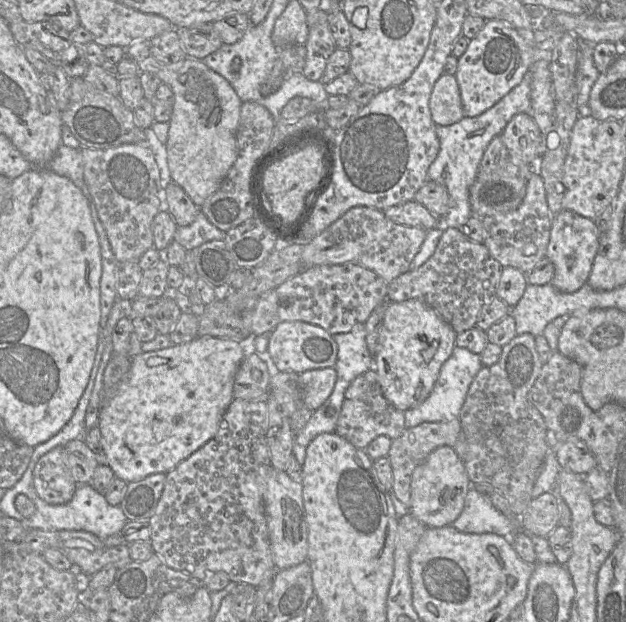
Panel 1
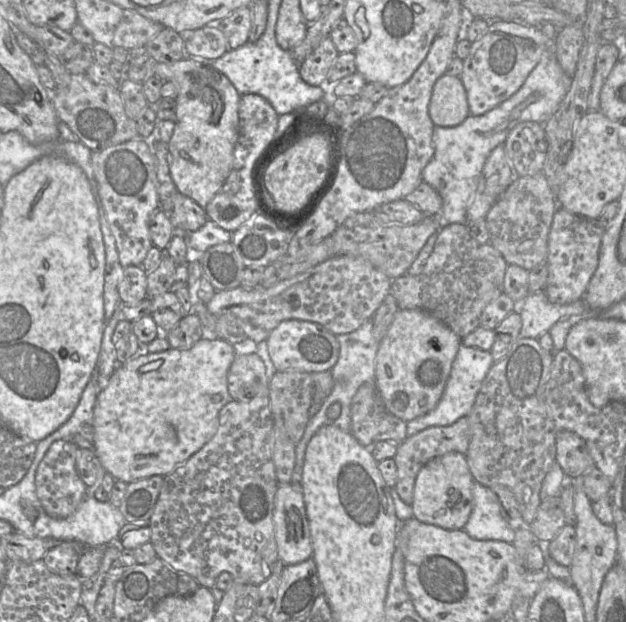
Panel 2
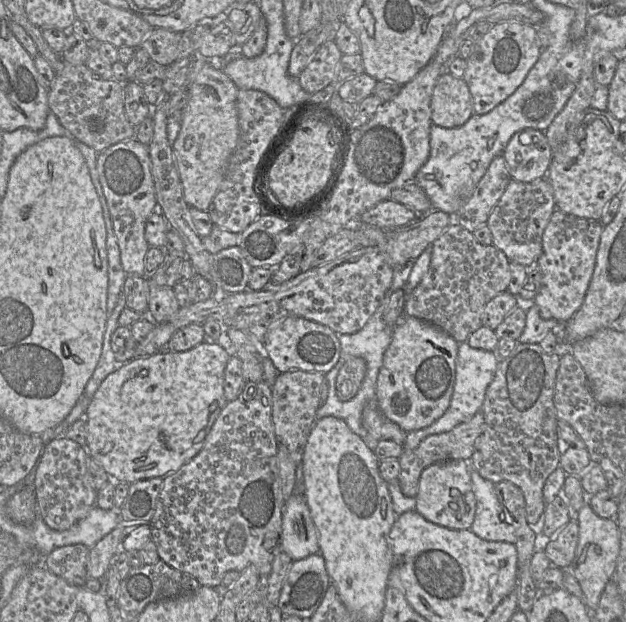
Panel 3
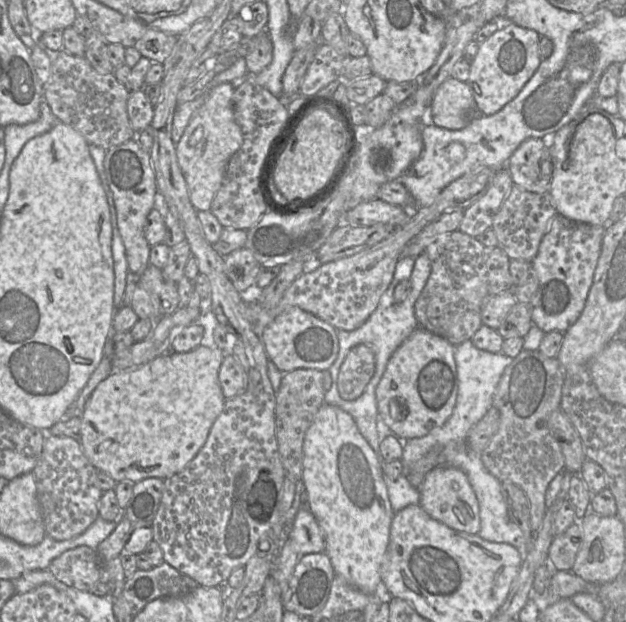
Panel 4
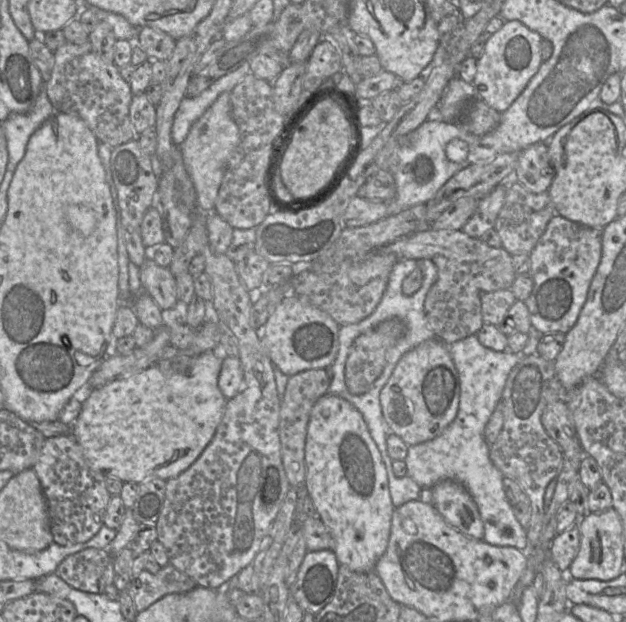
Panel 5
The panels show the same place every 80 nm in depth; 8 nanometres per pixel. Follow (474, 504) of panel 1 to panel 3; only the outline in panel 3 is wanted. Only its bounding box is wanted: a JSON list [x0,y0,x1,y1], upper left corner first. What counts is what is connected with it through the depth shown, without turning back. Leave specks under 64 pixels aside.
[470,467,516,544]

